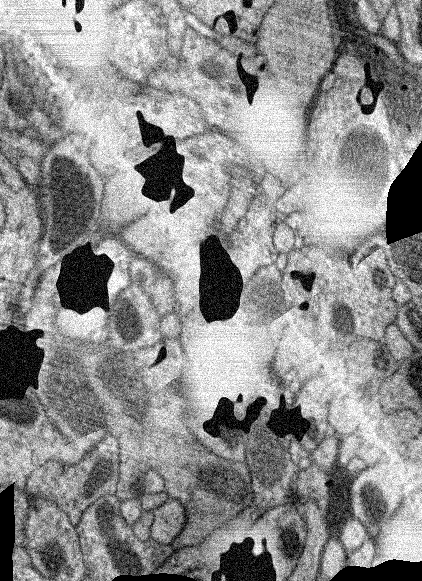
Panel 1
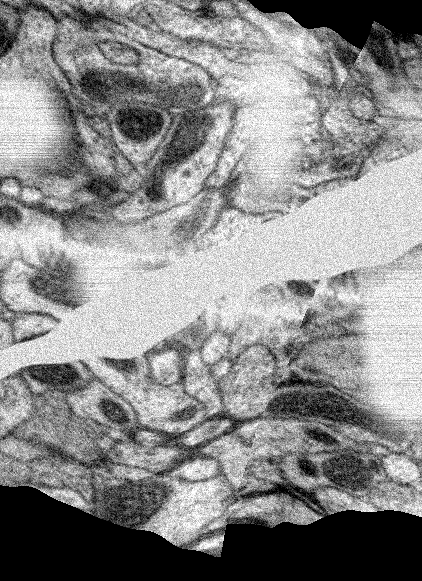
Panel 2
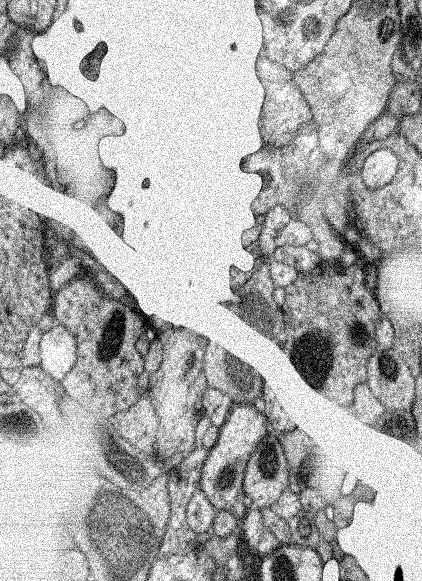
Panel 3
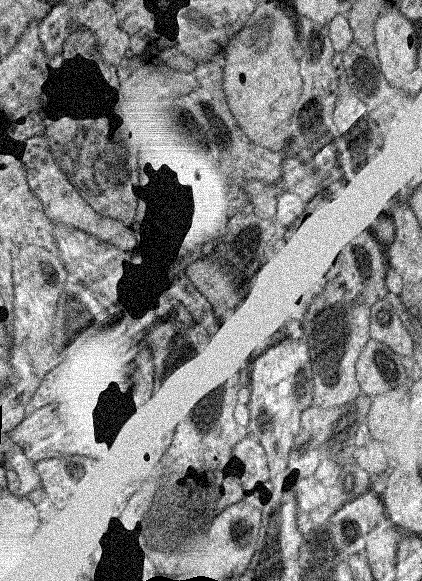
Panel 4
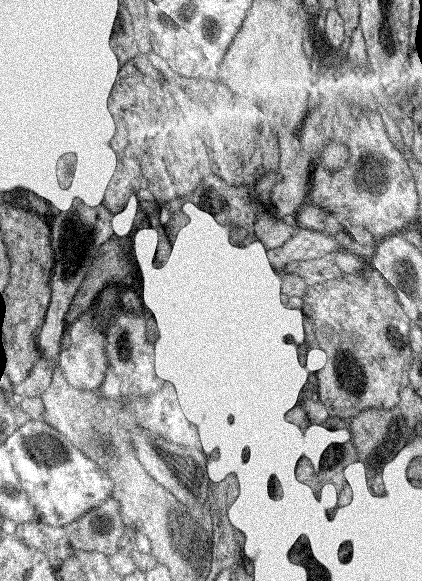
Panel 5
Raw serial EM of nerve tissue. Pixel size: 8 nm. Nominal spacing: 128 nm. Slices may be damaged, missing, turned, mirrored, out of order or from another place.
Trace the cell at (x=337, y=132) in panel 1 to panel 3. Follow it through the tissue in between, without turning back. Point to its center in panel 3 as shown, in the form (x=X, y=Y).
(x=403, y=213)

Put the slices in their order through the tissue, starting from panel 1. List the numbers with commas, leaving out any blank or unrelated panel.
1, 5, 3, 4, 2

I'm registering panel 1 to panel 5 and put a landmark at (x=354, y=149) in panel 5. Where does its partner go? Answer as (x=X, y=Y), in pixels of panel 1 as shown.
(x=355, y=143)

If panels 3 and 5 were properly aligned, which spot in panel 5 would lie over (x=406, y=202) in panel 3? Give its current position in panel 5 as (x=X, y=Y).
(x=371, y=182)

